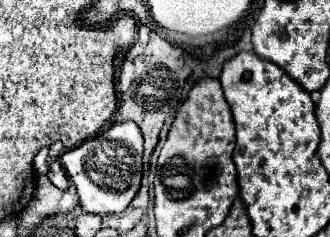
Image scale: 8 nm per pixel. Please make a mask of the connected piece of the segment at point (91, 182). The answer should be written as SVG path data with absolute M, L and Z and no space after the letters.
M133 121L111 125L105 133L69 149L61 155L61 163L77 187L83 211L97 215L121 213L129 207L141 187L143 175L143 135Z

